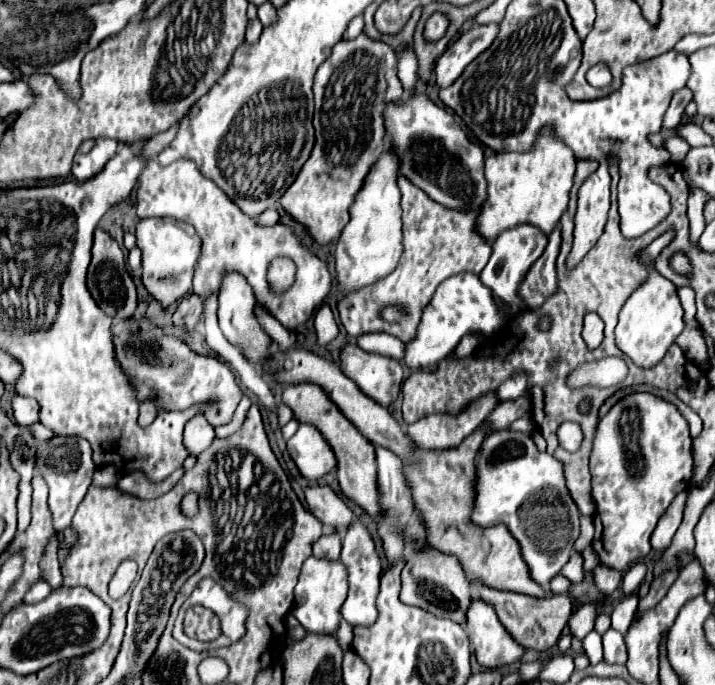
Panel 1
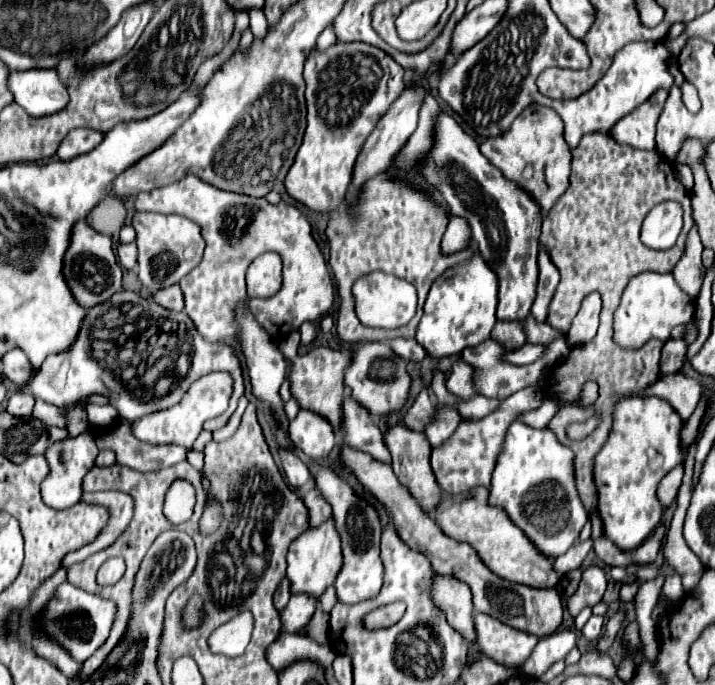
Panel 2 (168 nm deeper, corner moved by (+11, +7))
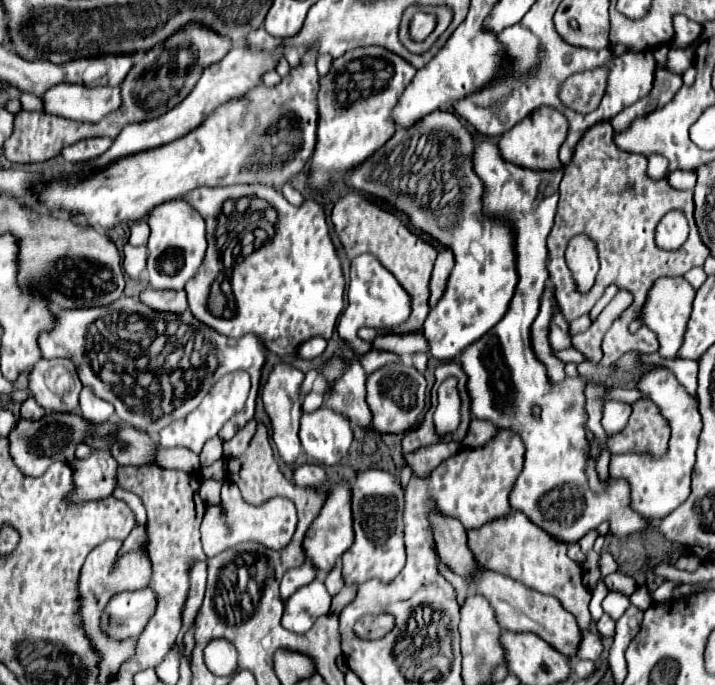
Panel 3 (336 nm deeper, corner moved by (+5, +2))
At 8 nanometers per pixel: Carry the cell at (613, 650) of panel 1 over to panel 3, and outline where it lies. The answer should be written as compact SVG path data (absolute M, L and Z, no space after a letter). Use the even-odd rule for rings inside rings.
M604 614L604 616L596 622L596 628L598 628L598 632L600 632L604 638L614 636L614 632L616 632L616 620L612 620L608 614Z

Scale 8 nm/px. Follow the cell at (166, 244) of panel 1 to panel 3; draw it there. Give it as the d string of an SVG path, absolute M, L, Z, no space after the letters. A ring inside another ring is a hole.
M170 200L150 212L148 226L152 230L148 240L150 286L160 290L182 290L196 274L206 252L206 226L202 216L186 200Z

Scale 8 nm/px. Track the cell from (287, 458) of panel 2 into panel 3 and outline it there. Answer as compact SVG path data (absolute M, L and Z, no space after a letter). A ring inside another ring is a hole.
M276 364L262 390L264 408L272 422L272 438L278 448L280 458L286 464L296 464L302 456L302 446L300 446L300 438L298 438L298 426L300 426L300 416L302 416L302 400L300 400L302 382L304 382L304 372L300 372L292 366L286 366L286 364Z

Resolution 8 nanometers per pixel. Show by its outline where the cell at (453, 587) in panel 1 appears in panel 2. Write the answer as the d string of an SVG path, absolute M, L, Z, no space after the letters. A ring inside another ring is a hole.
M436 573L436 581L432 581L430 587L432 601L436 601L436 607L446 615L448 623L464 635L468 643L474 643L474 605L472 605L472 593L468 585L464 585L456 577L440 575Z

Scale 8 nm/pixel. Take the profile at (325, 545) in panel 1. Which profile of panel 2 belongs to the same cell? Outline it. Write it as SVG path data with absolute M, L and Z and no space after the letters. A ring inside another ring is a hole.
M308 491L308 493L302 493L302 499L310 511L310 527L316 529L320 527L320 523L328 521L328 517L332 517L332 509L330 505L324 501L324 497L320 495L320 491Z

